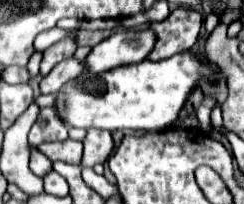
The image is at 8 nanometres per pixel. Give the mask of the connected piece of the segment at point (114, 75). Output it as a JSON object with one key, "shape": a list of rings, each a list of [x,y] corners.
{"shape":[[[191,51],[173,55],[163,61],[141,61],[135,65],[123,65],[105,73],[85,73],[75,81],[67,81],[57,93],[55,111],[67,127],[81,129],[107,129],[107,131],[127,131],[145,129],[161,131],[167,129],[179,115],[187,95],[201,77],[215,79],[217,73],[201,65]]]}

